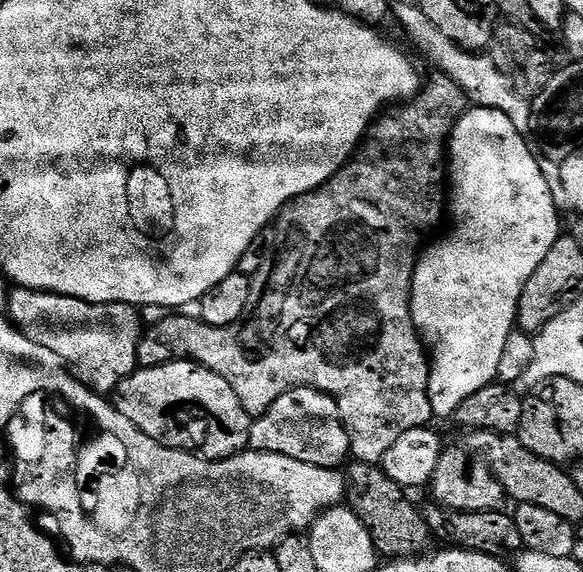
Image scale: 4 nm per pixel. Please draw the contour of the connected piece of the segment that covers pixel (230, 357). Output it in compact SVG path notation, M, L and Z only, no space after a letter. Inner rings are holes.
M433 73L433 78L423 83L416 94L407 102L397 105L387 114L381 113L376 121L368 127L368 133L364 135L363 142L356 147L356 153L348 159L333 178L326 180L316 190L308 194L299 194L293 198L283 210L280 211L271 227L272 240L267 258L264 259L262 268L251 275L252 287L250 288L250 300L246 300L246 312L234 324L229 326L211 326L201 322L199 317L187 318L187 313L176 312L164 318L161 322L153 322L141 333L138 344L137 367L161 366L171 362L196 362L200 366L210 368L238 396L242 408L249 416L265 414L286 392L290 392L299 386L309 386L315 390L321 390L324 394L331 394L336 400L338 417L344 423L344 431L348 433L348 449L353 459L360 464L383 463L384 454L402 436L411 430L419 430L427 427L433 421L432 405L428 399L428 372L430 358L426 353L426 347L412 323L410 311L410 295L412 292L412 271L416 269L416 260L425 245L424 237L440 222L440 217L446 214L446 143L452 135L452 129L456 121L462 117L466 109L466 97L461 87L452 79L448 79L442 73Z

